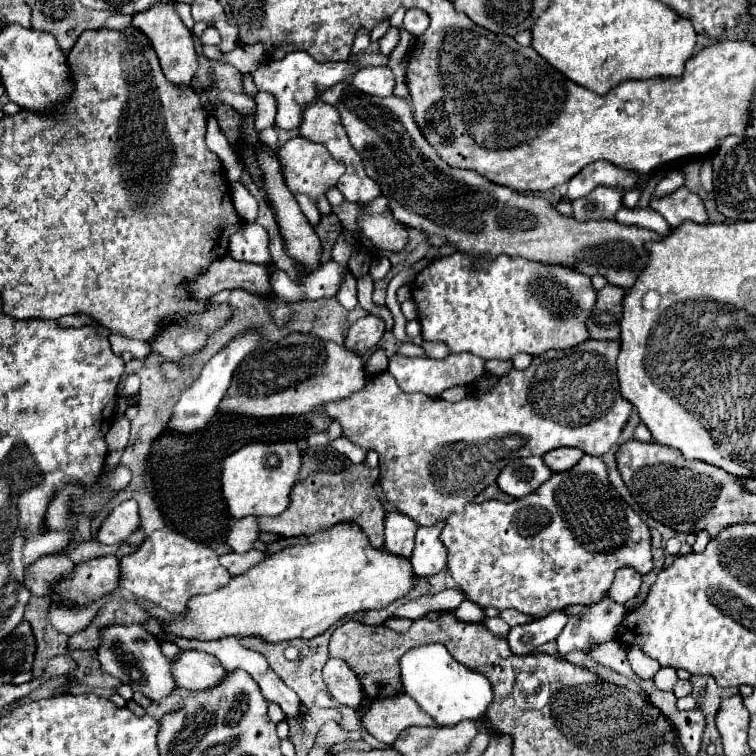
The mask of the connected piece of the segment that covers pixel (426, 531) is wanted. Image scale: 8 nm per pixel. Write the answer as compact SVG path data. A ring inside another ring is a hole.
M440 520L434 526L420 526L416 534L416 546L412 552L412 568L416 576L432 576L446 566L448 548L440 540L440 532L444 530L446 520Z

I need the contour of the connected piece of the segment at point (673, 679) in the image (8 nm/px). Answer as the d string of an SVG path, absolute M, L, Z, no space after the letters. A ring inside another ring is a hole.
M660 668L654 676L654 684L660 688L660 690L666 690L666 692L672 692L674 684L678 682L678 676L676 676L676 670L674 668Z

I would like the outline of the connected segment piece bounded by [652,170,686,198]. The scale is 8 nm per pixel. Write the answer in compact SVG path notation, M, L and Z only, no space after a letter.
M680 170L670 172L668 176L664 176L664 178L656 184L656 188L654 188L654 192L652 192L652 198L668 196L668 194L680 190L680 188L684 186L684 182L686 182L686 174L684 174L684 172L680 172Z

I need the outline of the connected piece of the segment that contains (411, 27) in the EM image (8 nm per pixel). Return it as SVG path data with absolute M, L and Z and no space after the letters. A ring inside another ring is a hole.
M412 8L412 10L408 10L406 16L404 16L404 28L406 28L408 32L412 32L416 38L426 32L428 22L430 22L430 16L424 14L424 10L420 10L420 8Z

